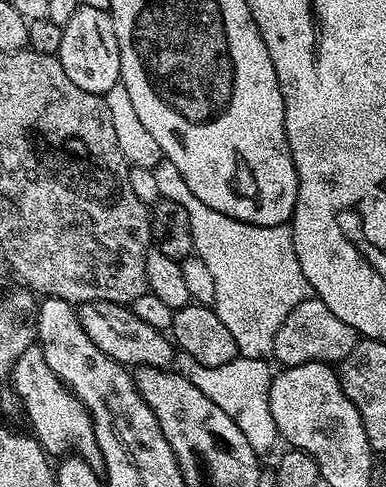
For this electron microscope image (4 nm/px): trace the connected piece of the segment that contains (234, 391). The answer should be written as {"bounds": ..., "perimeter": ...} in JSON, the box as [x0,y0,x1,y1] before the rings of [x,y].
{"bounds":[175,354,279,454],"perimeter":[[[181,354],[176,357],[175,364],[181,375],[195,382],[195,386],[199,386],[199,390],[203,390],[203,394],[207,394],[207,398],[211,398],[211,402],[215,402],[215,406],[225,411],[231,417],[231,422],[243,430],[243,438],[251,442],[258,454],[265,454],[279,444],[275,418],[271,418],[269,391],[274,373],[269,372],[269,360],[238,356],[236,360],[227,362],[227,366],[203,366],[190,356]]]}

